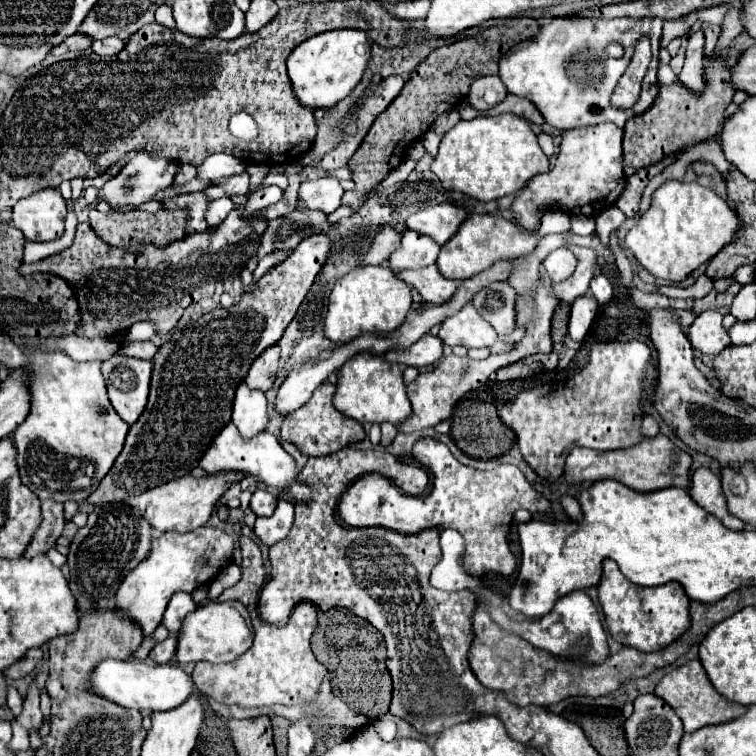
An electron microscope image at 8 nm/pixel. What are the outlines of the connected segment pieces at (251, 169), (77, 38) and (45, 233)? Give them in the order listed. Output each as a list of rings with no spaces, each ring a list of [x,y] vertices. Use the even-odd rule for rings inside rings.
[[[254,163],[247,167],[246,172],[250,175],[249,193],[251,193],[254,188],[262,184],[268,174],[268,166]]]
[[[76,33],[76,35],[68,37],[68,39],[62,43],[62,47],[64,47],[66,51],[82,51],[82,49],[88,49],[90,43],[92,43],[90,37],[86,37],[86,35],[78,35],[78,33]]]
[[[44,189],[26,199],[20,199],[12,211],[12,225],[24,233],[28,241],[54,241],[64,235],[66,201],[58,189]]]

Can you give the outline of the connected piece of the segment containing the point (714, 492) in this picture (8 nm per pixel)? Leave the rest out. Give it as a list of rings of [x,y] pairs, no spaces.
[[[700,467],[694,471],[688,493],[704,511],[708,511],[710,515],[716,515],[724,523],[724,527],[734,529],[734,531],[742,531],[746,527],[744,521],[740,521],[728,513],[720,477],[716,473],[712,473],[710,469]]]

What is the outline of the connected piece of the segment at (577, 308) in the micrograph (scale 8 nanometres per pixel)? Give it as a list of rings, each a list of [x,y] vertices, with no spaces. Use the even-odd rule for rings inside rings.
[[[586,293],[580,295],[572,305],[570,305],[570,321],[568,321],[568,333],[574,341],[582,341],[584,335],[588,333],[594,317],[596,317],[598,303],[596,299]]]

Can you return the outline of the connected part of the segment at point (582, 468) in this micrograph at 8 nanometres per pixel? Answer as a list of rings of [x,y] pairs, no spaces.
[[[656,435],[652,439],[644,439],[642,443],[634,447],[606,451],[606,453],[586,449],[586,447],[574,447],[566,459],[564,471],[574,471],[574,473],[566,473],[568,483],[572,481],[574,483],[594,483],[598,479],[616,479],[634,491],[656,491],[656,489],[666,489],[666,487],[688,489],[690,465],[692,465],[692,459],[686,451],[678,449],[668,437]]]

